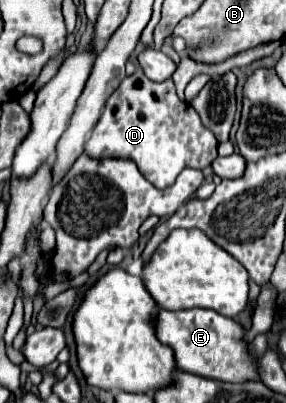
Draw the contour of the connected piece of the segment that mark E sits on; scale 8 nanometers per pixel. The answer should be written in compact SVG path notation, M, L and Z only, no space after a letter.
M159 310L155 320L155 334L159 342L167 344L175 352L177 368L203 378L221 382L245 382L259 380L257 362L249 356L247 344L243 342L243 328L213 310Z

